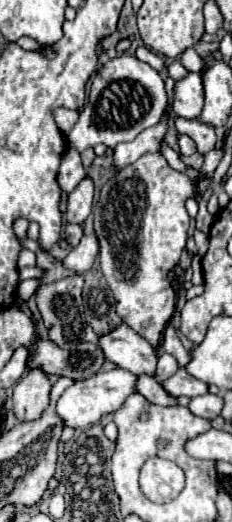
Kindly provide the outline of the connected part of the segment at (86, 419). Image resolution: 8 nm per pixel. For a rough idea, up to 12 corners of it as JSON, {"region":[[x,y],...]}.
{"region":[[126,370],[76,380],[56,402],[64,426],[88,428],[136,390]]}

